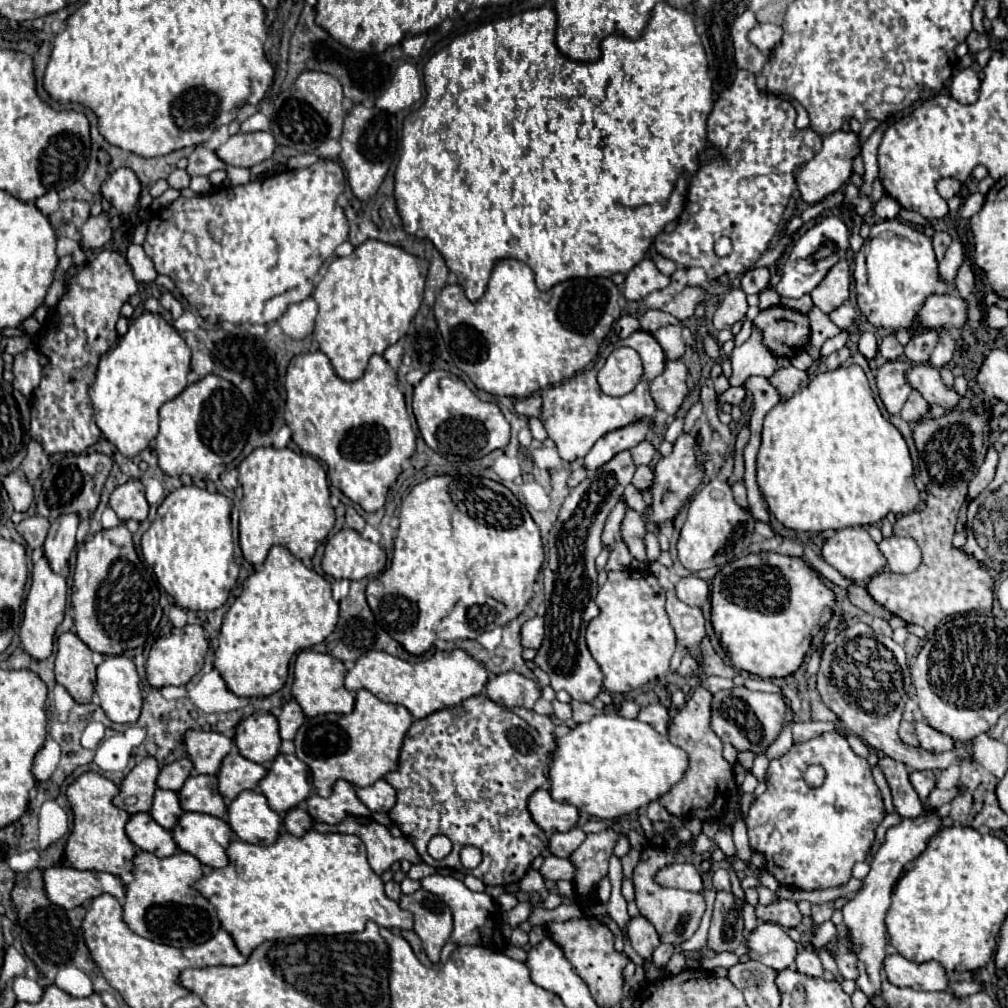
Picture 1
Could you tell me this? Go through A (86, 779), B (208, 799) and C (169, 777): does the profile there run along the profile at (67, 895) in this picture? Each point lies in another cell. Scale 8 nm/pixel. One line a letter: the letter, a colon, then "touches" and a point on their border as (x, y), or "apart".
A: touches (91, 869)
B: apart
C: apart

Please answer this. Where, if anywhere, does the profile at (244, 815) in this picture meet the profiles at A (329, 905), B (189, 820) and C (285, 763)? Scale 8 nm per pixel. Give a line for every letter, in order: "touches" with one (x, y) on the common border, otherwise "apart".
A: touches (258, 843)
B: touches (229, 827)
C: touches (267, 803)

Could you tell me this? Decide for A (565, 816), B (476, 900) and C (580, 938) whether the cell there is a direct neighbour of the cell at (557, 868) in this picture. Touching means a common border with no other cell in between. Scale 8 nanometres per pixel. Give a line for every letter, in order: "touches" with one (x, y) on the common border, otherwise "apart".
A: apart
B: apart
C: apart

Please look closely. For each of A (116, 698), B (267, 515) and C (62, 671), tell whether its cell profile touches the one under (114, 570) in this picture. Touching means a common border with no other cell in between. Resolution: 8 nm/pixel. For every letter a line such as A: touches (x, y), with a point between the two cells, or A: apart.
A: touches (114, 655)
B: apart
C: touches (83, 642)

